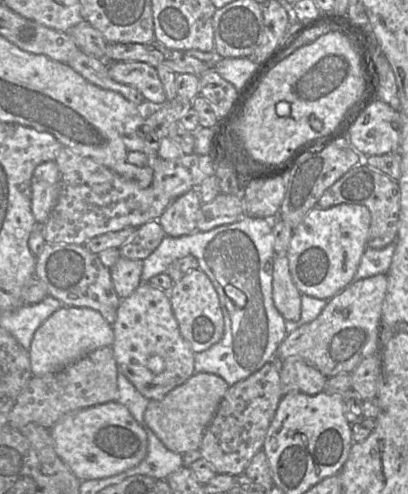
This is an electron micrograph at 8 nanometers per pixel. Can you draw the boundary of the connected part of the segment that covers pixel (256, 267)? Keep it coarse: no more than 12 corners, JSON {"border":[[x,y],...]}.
{"border":[[245,214],[165,236],[142,283],[188,255],[211,280],[221,340],[195,373],[232,386],[287,336],[272,298],[273,221]]}

